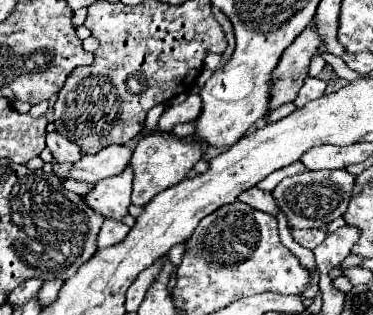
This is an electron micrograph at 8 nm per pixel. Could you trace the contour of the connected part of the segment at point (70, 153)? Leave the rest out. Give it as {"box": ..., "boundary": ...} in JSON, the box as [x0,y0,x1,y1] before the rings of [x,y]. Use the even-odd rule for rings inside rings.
{"box":[47,131,81,163],"boundary":[[[57,131],[47,133],[47,147],[53,153],[53,159],[57,163],[75,163],[81,157],[79,147],[73,141],[67,141],[63,135],[59,135]]]}

